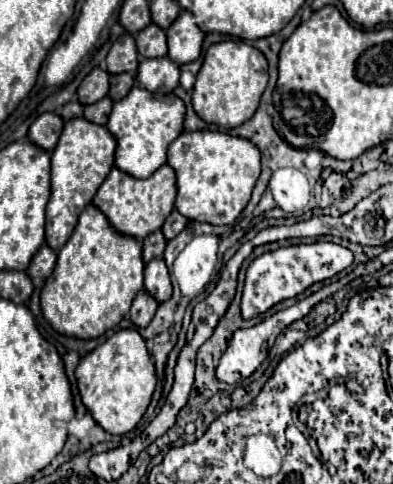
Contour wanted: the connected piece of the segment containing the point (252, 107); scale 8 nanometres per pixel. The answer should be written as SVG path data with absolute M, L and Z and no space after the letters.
M226 40L212 44L206 54L200 72L196 74L192 90L194 112L206 122L218 128L236 128L254 116L260 96L268 84L268 62L260 50L244 40Z

